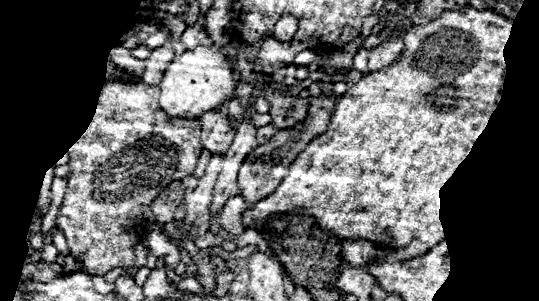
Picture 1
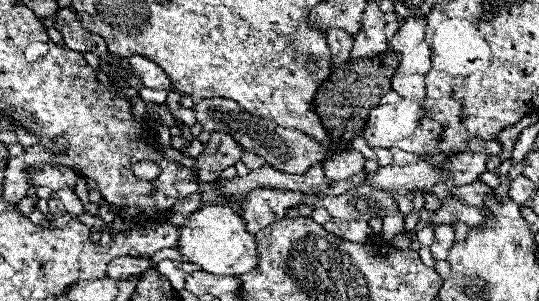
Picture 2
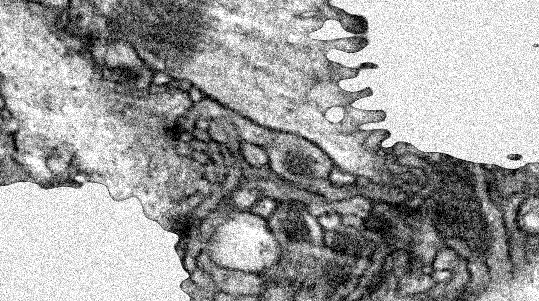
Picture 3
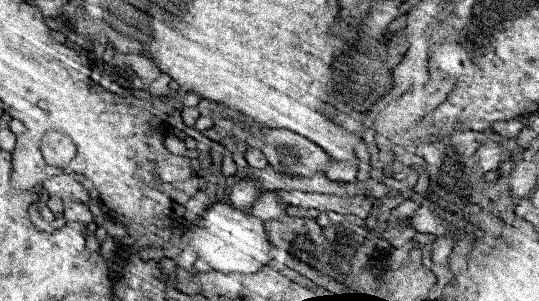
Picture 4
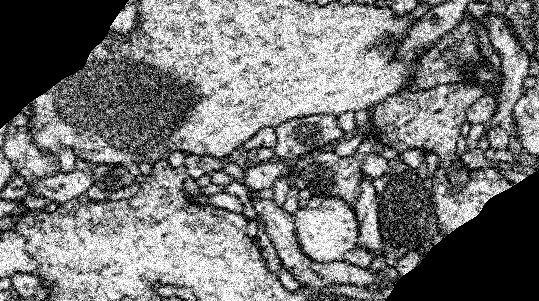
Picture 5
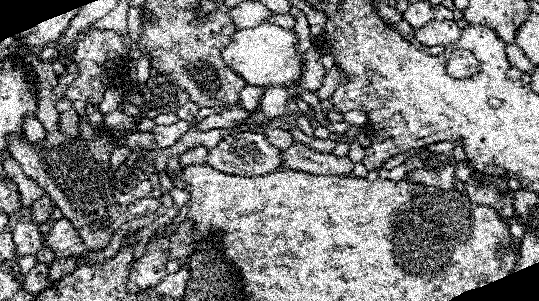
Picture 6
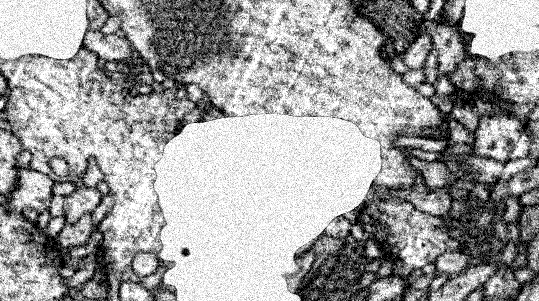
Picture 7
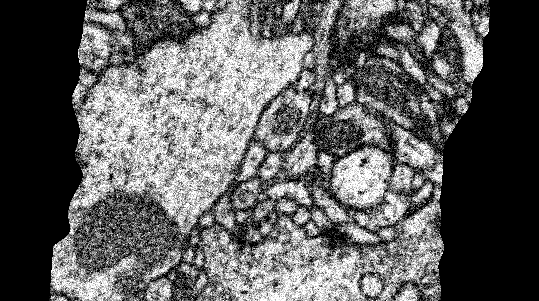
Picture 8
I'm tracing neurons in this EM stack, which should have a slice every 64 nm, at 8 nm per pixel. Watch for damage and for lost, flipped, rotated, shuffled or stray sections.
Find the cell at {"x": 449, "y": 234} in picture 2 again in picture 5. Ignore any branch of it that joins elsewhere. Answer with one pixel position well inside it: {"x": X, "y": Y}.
{"x": 484, "y": 110}

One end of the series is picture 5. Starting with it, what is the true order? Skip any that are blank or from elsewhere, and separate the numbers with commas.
5, 7, 8, 3, 6, 4, 1, 2

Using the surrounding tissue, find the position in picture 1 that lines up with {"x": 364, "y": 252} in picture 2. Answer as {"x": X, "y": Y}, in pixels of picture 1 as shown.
{"x": 145, "y": 212}

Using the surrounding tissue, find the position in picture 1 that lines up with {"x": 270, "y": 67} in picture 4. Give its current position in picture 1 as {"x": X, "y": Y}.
{"x": 349, "y": 175}

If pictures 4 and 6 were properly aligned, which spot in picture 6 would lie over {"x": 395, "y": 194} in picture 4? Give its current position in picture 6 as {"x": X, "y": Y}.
{"x": 137, "y": 160}

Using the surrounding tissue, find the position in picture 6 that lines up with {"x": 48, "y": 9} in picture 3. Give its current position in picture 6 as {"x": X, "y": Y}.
{"x": 529, "y": 193}

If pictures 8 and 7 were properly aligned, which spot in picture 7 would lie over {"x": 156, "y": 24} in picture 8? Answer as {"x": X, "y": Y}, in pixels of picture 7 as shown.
{"x": 387, "y": 27}

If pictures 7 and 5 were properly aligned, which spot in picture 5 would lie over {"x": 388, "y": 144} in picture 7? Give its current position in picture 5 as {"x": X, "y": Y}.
{"x": 353, "y": 66}

